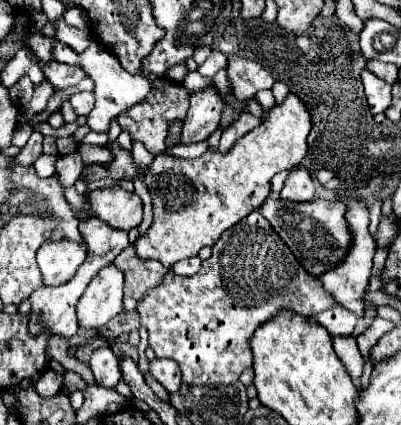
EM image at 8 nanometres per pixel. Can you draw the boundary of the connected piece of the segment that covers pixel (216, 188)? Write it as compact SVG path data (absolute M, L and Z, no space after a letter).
M288 94L288 98L280 106L274 106L266 112L266 118L260 124L260 128L242 136L226 154L220 154L218 150L208 150L196 160L158 154L144 178L154 204L154 224L148 228L144 236L138 236L138 240L132 244L134 252L138 252L138 258L158 260L166 264L170 270L178 260L192 258L200 252L200 248L212 246L224 230L238 224L252 210L258 210L264 204L264 200L270 194L270 180L274 174L282 170L292 170L300 164L300 160L308 152L306 136L310 132L310 126L310 114L306 106L294 94Z

